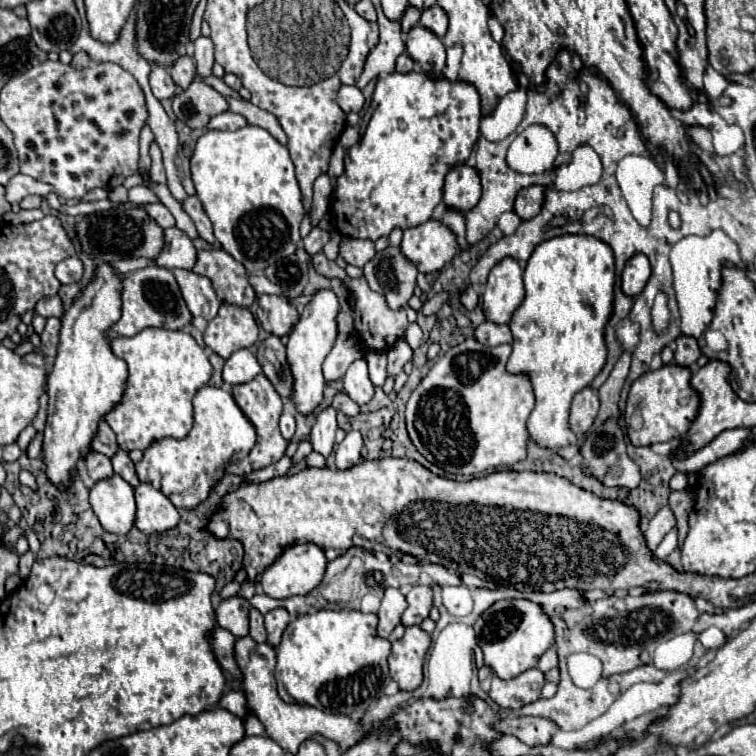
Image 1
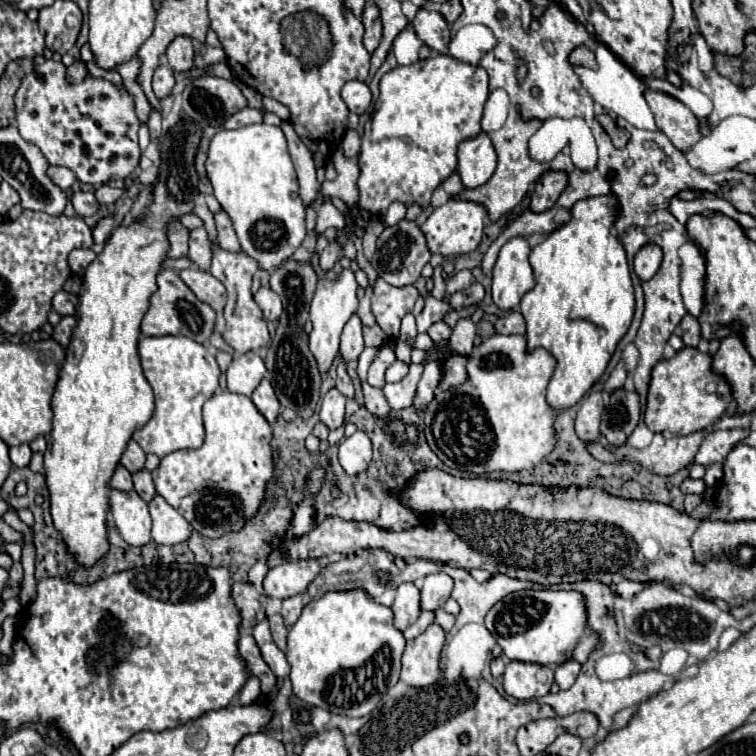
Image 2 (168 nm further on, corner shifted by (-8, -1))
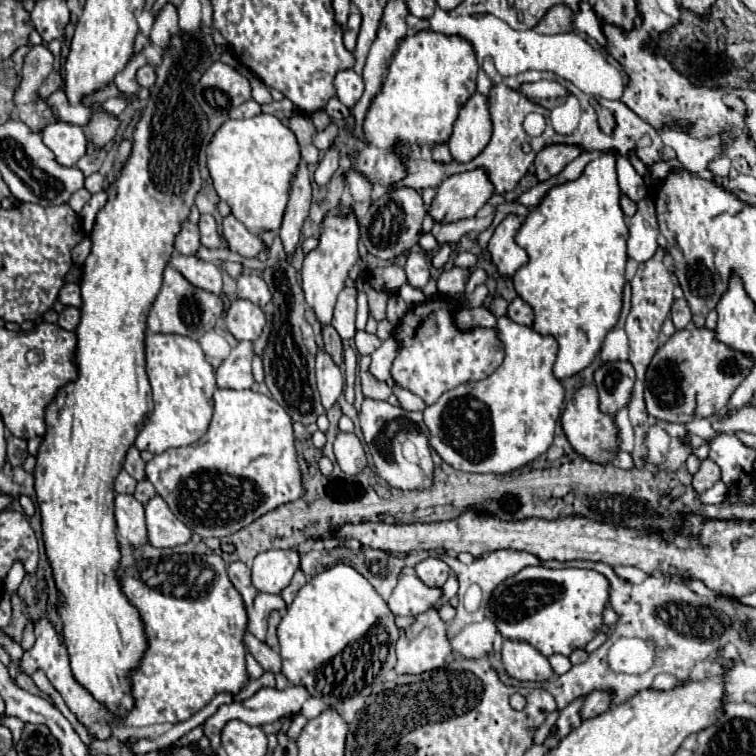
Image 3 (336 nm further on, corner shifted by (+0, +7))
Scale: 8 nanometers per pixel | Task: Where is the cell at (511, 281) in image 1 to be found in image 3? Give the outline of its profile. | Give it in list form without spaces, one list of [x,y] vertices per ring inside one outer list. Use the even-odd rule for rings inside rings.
[[[508,215],[494,231],[490,243],[488,243],[488,253],[492,259],[492,265],[502,277],[512,277],[518,267],[524,267],[528,263],[528,255],[522,247],[516,245],[514,235],[520,229],[520,221],[516,215]]]

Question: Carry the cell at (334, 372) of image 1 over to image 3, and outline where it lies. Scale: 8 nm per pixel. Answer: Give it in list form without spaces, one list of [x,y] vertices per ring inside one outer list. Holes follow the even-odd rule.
[[[346,287],[338,295],[338,303],[334,309],[334,319],[332,319],[332,327],[338,331],[338,335],[344,341],[352,339],[356,333],[354,319],[356,319],[356,289]]]

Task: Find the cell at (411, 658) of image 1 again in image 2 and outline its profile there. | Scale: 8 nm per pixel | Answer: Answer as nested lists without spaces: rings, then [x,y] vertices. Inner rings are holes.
[[[432,623],[422,635],[410,639],[402,657],[400,679],[412,687],[428,687],[442,675],[440,653],[446,633],[438,623]]]

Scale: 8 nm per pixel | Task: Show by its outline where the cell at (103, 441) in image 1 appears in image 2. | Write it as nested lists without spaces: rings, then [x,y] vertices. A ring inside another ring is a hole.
[[[132,439],[128,443],[128,449],[126,453],[122,455],[122,465],[130,471],[130,473],[136,473],[136,471],[142,471],[144,469],[144,461],[146,461],[146,453],[140,449],[140,445]]]

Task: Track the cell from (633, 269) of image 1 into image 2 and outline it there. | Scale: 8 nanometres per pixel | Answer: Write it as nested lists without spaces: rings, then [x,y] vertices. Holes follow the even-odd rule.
[[[646,243],[646,245],[636,253],[632,265],[634,265],[636,275],[638,275],[642,281],[646,281],[646,279],[652,279],[652,277],[654,277],[654,273],[656,273],[658,267],[660,267],[660,263],[662,263],[662,249],[660,249],[658,245],[654,245],[654,243]]]

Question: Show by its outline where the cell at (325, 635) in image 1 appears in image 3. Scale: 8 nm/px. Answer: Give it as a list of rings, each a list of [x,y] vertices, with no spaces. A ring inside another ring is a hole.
[[[344,563],[318,573],[298,591],[290,609],[284,613],[278,625],[278,641],[282,673],[286,679],[292,685],[306,687],[312,697],[322,699],[330,707],[354,697],[356,693],[362,693],[364,687],[376,685],[396,665],[394,647],[398,641],[398,631],[392,611],[388,609],[386,601],[374,591],[368,579]]]

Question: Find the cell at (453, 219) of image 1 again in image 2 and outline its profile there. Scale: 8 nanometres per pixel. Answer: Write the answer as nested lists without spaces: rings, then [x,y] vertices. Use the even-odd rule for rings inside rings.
[[[454,171],[450,177],[446,177],[444,179],[444,183],[442,183],[442,187],[446,189],[446,193],[450,195],[450,197],[456,197],[460,191],[462,191],[462,181],[460,181],[460,175]]]

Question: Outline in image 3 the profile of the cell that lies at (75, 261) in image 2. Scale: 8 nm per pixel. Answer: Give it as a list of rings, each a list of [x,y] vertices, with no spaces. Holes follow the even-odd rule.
[[[84,237],[84,239],[72,249],[72,261],[74,261],[74,265],[80,267],[80,265],[86,261],[88,253],[90,253],[90,239]]]

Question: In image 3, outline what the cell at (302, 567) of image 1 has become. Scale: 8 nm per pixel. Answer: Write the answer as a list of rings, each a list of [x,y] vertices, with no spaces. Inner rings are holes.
[[[272,549],[254,559],[252,585],[262,593],[280,593],[290,585],[292,575],[300,567],[300,555],[296,551]]]

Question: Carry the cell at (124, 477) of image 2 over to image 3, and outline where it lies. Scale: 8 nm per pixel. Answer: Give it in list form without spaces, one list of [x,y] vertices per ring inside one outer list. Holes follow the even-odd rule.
[[[124,469],[118,473],[116,481],[114,481],[114,491],[116,493],[134,493],[134,487],[136,487],[136,479],[130,477]]]

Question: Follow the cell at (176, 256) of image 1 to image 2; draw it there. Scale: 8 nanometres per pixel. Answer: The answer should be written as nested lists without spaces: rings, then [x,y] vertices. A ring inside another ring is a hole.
[[[204,227],[194,229],[190,233],[190,253],[188,253],[188,257],[202,271],[210,269],[210,263],[212,263],[212,241],[210,241],[210,237],[208,237]]]

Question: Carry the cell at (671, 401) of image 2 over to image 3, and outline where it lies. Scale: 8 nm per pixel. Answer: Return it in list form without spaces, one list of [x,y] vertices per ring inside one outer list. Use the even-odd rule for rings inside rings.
[[[686,327],[676,331],[668,343],[664,343],[646,373],[646,411],[654,419],[668,423],[690,423],[700,417],[712,417],[726,409],[734,389],[746,379],[754,365],[754,359],[738,353],[720,341],[714,331],[702,327]]]

